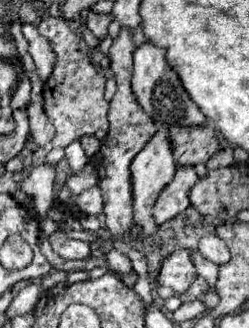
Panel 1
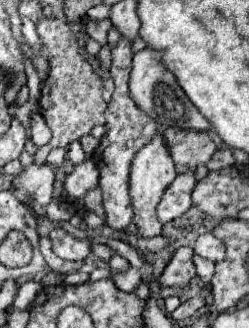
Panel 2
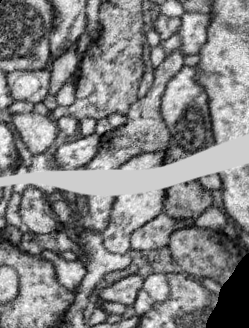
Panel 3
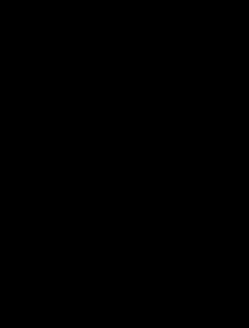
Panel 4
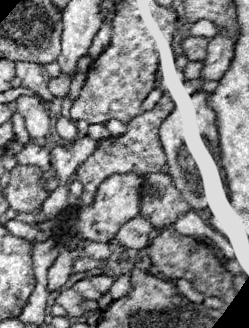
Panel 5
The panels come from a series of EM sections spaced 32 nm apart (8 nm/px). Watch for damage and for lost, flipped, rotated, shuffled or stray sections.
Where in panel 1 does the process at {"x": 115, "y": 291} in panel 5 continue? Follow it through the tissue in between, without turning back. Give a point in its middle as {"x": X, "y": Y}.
{"x": 212, "y": 247}

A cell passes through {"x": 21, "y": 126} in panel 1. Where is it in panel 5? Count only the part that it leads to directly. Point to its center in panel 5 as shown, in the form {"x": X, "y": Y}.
{"x": 35, "y": 78}

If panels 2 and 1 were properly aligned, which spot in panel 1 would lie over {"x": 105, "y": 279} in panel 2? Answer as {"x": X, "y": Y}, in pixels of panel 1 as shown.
{"x": 106, "y": 276}

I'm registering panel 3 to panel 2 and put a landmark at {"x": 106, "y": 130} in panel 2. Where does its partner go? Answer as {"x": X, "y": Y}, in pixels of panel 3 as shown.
{"x": 125, "y": 122}

